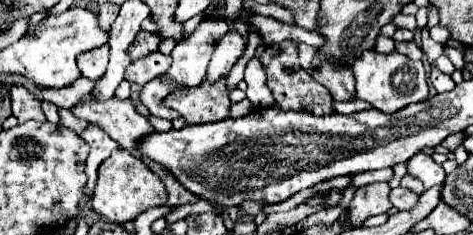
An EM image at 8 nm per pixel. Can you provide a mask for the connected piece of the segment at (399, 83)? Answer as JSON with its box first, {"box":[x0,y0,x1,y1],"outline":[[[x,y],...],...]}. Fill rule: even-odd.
{"box":[353,50,429,114],"outline":[[[367,50],[357,58],[353,64],[353,74],[355,74],[355,88],[357,88],[357,98],[369,102],[375,110],[381,110],[385,114],[393,114],[409,104],[423,102],[429,96],[429,86],[427,86],[427,74],[423,62],[415,62],[399,52],[393,54],[379,54],[375,50]],[[379,98],[385,100],[385,104],[379,104]]]}

